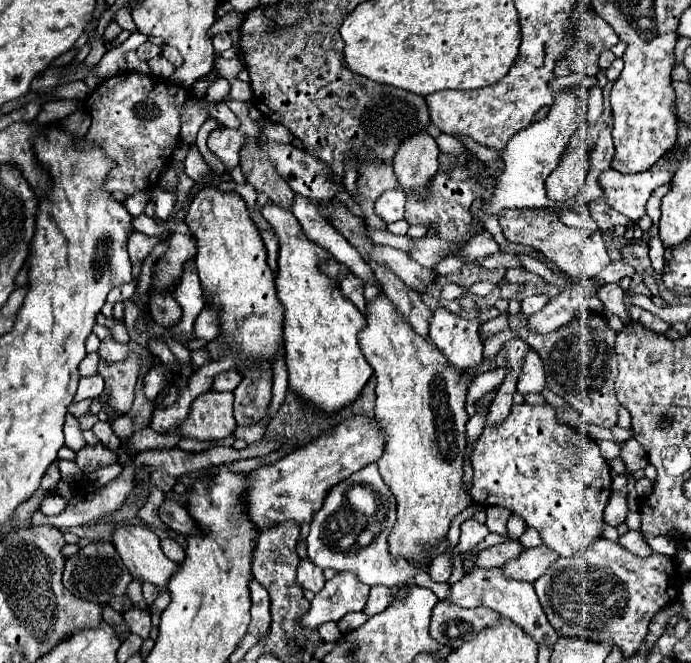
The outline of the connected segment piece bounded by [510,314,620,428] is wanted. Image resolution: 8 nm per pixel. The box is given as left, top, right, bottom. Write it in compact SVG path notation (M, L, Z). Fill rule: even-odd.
M522 314L510 318L510 328L518 332L518 336L530 344L530 348L542 358L546 370L548 388L564 398L570 406L574 406L580 418L586 424L596 424L604 428L612 428L618 422L618 400L614 394L614 380L618 374L618 360L614 352L614 330L610 330L608 322L590 316L590 320L574 318L566 326L550 332L546 336L532 334L528 330L528 320ZM596 318L596 320L594 320Z

